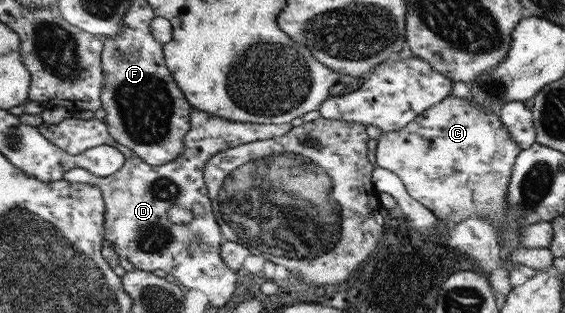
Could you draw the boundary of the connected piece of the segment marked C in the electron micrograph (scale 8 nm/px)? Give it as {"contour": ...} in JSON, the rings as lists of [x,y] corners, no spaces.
{"contour":[[[452,94],[416,116],[407,127],[393,132],[383,132],[373,145],[377,166],[396,174],[403,181],[407,192],[431,210],[437,218],[453,224],[480,216],[497,225],[498,240],[501,239],[499,229],[504,226],[506,195],[514,163],[522,148],[512,137],[508,126],[492,110],[484,109],[473,101]]]}

